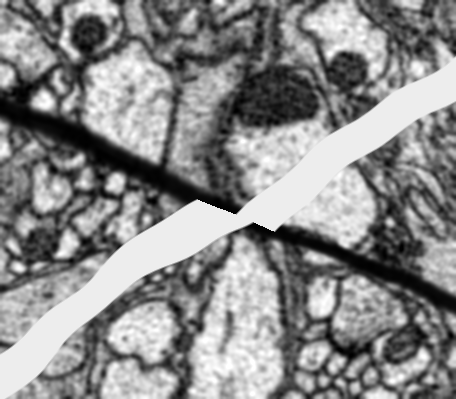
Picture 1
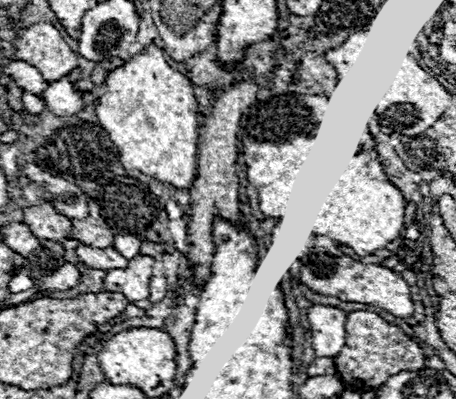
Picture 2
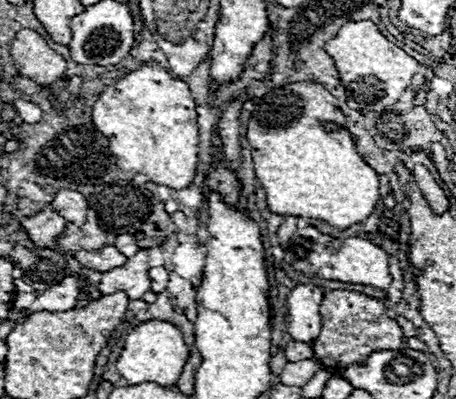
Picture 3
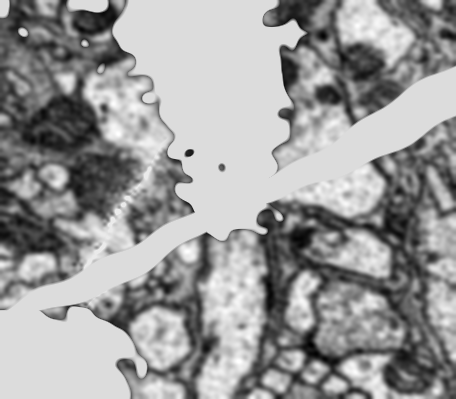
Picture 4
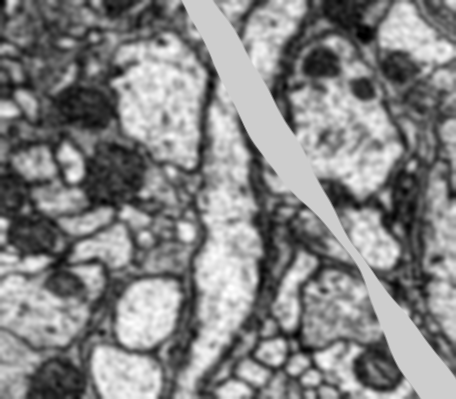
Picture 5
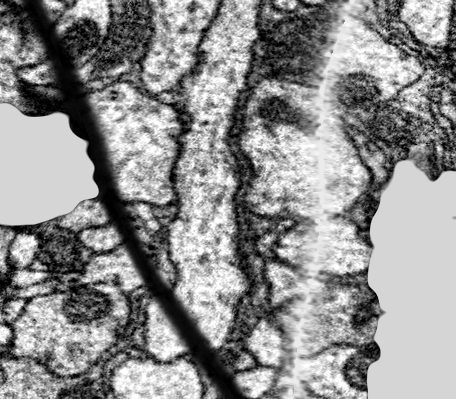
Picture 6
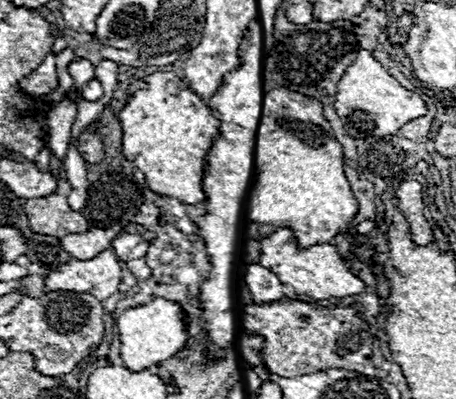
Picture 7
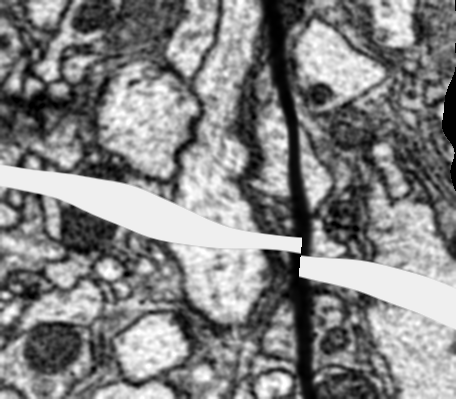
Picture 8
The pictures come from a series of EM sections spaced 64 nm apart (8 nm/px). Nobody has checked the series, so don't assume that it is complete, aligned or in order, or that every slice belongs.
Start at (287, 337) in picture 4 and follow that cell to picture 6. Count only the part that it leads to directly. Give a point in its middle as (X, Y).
(242, 362)

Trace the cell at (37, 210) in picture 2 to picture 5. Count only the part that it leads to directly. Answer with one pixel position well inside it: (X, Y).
(36, 163)

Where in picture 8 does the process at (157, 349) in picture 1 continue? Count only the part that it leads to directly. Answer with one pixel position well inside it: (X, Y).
(159, 341)

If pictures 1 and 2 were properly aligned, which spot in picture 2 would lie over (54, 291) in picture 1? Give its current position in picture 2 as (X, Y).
(54, 318)

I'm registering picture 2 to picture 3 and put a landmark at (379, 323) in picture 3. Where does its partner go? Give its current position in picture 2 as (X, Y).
(402, 343)

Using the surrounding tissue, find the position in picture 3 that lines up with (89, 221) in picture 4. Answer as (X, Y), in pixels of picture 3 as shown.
(108, 251)

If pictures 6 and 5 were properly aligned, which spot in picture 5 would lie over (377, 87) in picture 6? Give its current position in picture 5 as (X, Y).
(418, 69)

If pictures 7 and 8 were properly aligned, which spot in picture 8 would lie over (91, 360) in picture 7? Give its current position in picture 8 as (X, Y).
(83, 384)

